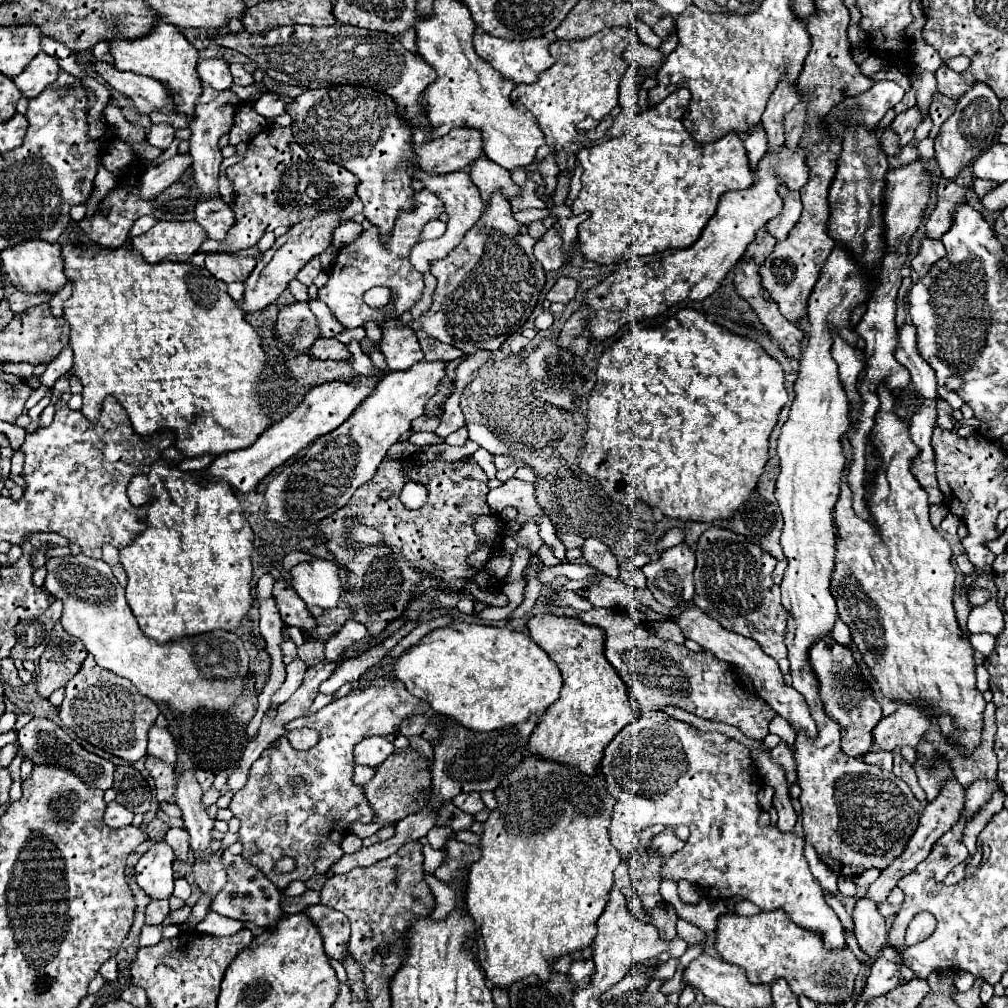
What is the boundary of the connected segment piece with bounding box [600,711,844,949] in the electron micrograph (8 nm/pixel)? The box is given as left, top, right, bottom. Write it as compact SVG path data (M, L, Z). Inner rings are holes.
M648 711L636 717L626 725L606 747L600 769L606 777L608 791L616 799L612 821L610 821L610 839L620 851L620 857L636 857L638 831L654 823L678 823L690 829L686 847L674 857L666 859L662 865L662 877L672 881L686 879L692 885L700 887L704 895L720 899L742 897L760 907L760 911L784 909L786 915L800 927L808 931L818 931L824 937L828 949L844 947L844 927L838 915L826 905L824 891L808 869L804 857L804 841L794 833L778 833L776 827L758 827L758 791L760 775L754 769L750 751L730 739L724 733L700 733L696 727L668 717L664 711Z

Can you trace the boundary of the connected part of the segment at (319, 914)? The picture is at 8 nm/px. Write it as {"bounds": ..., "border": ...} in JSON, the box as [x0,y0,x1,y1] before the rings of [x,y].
{"bounds":[306,905,350,961],"border":[[[324,905],[308,907],[306,915],[314,921],[318,931],[322,933],[328,957],[344,961],[348,957],[348,937],[350,937],[350,923],[346,915]]]}

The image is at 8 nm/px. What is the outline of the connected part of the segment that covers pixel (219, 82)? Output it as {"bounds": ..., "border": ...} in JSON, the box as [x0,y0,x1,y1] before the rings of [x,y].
{"bounds":[198,59,232,91],"border":[[[204,59],[198,63],[198,73],[202,83],[212,85],[218,91],[232,87],[232,75],[228,69],[228,63],[222,59]]]}

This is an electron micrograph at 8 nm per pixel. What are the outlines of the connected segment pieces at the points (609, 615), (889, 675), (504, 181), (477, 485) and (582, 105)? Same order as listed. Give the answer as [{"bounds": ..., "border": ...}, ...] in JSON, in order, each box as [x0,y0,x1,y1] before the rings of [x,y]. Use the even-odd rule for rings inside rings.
[{"bounds":[564,607,776,739],"border":[[[566,607],[564,613],[582,619],[588,625],[598,625],[600,629],[604,629],[606,659],[626,683],[638,709],[662,709],[666,705],[672,705],[708,721],[734,725],[750,739],[764,739],[768,735],[768,725],[776,715],[774,709],[770,709],[770,705],[766,705],[766,701],[762,701],[760,697],[744,691],[738,685],[734,667],[718,661],[712,653],[694,653],[684,645],[676,645],[652,635],[644,621],[622,615],[628,613],[622,607],[594,607],[584,615],[580,611],[574,611],[572,607]]]},{"bounds":[832,387,984,757],"border":[[[882,387],[880,395],[880,411],[876,413],[876,427],[872,429],[872,443],[878,449],[882,459],[882,467],[874,477],[874,485],[870,487],[868,507],[876,521],[870,525],[858,519],[852,511],[852,491],[846,483],[846,473],[842,477],[842,493],[838,497],[834,517],[838,523],[838,541],[836,541],[836,569],[832,573],[832,595],[838,603],[840,619],[850,627],[850,635],[854,645],[858,647],[864,665],[870,669],[874,683],[878,683],[878,691],[894,701],[910,703],[926,711],[932,719],[940,719],[948,715],[952,719],[954,729],[944,739],[952,743],[956,749],[964,747],[964,757],[972,757],[974,749],[980,745],[982,733],[982,713],[984,699],[976,689],[976,663],[974,649],[968,641],[968,635],[960,629],[954,607],[954,567],[950,563],[952,549],[948,541],[930,525],[928,519],[928,497],[920,487],[916,477],[910,473],[910,463],[916,457],[918,449],[910,439],[910,425],[894,415],[894,397]]]},{"bounds":[470,155,522,201],"border":[[[480,155],[470,165],[470,177],[472,177],[472,183],[480,189],[480,195],[484,201],[490,201],[490,193],[494,191],[500,191],[508,201],[518,193],[522,193],[518,185],[512,181],[510,171],[490,161],[486,155]]]},{"bounds":[302,457,490,643],"border":[[[474,457],[428,463],[412,459],[408,467],[404,467],[404,459],[384,459],[378,473],[354,493],[346,507],[318,523],[318,535],[326,539],[326,549],[334,555],[336,563],[346,569],[350,591],[342,593],[338,609],[326,609],[322,615],[314,617],[316,629],[314,633],[302,631],[304,639],[326,643],[348,619],[360,621],[366,625],[370,637],[378,637],[388,623],[398,619],[408,603],[424,591],[464,591],[464,585],[474,581],[474,575],[478,573],[468,563],[468,557],[480,547],[480,537],[474,531],[474,519],[490,515],[490,507],[486,503],[488,491],[488,477]],[[406,481],[426,487],[428,501],[424,507],[404,507],[398,495]],[[382,489],[392,489],[394,495],[384,501],[378,497]],[[356,523],[378,529],[384,535],[384,541],[372,547],[354,541],[350,531]]]},{"bounds":[512,27,632,171],"border":[[[612,27],[586,39],[556,39],[548,47],[556,63],[548,71],[540,73],[540,79],[534,85],[518,85],[512,91],[512,101],[526,107],[538,119],[544,133],[546,149],[536,153],[536,161],[556,153],[556,161],[562,171],[566,167],[570,171],[574,169],[574,157],[576,151],[580,151],[580,145],[574,143],[574,137],[578,135],[576,123],[586,117],[602,121],[618,105],[618,89],[622,81],[620,73],[628,67],[624,59],[624,49],[628,47],[626,33],[632,31],[628,27]]]}]

